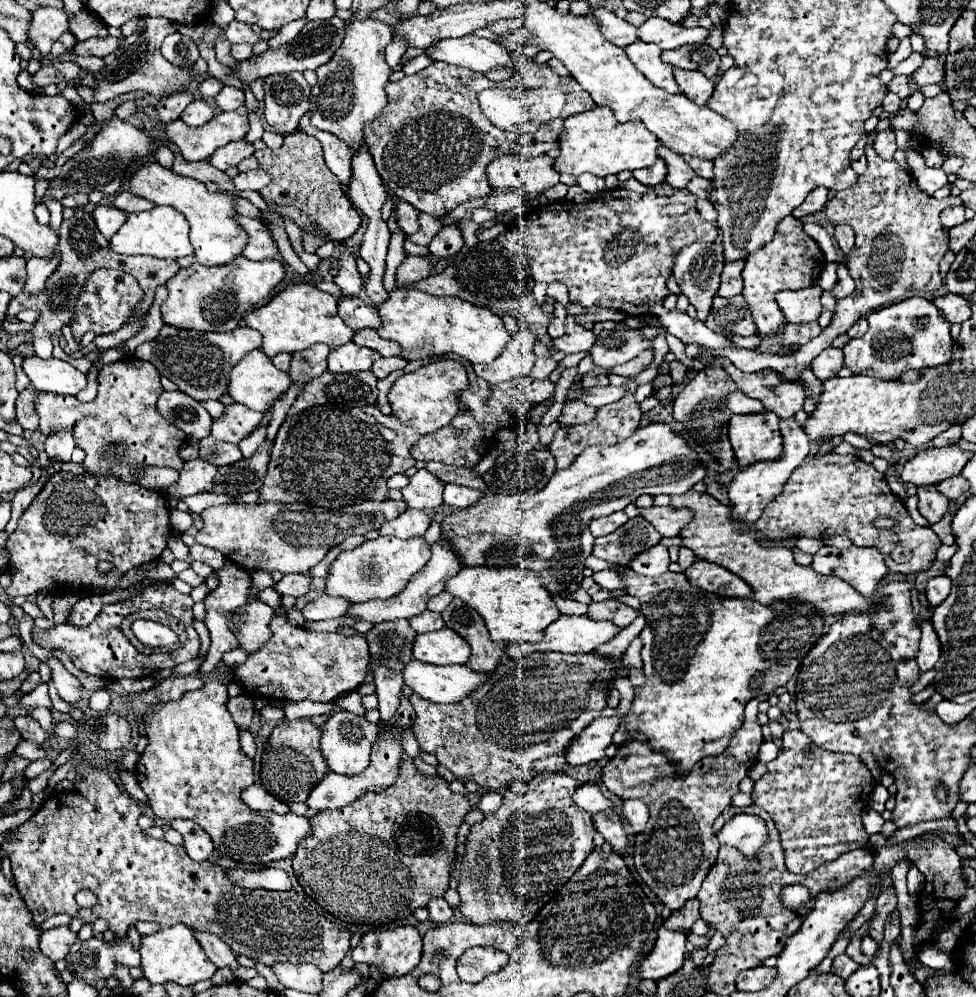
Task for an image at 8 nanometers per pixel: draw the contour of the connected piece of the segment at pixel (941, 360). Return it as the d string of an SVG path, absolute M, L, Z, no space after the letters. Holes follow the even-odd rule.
M910 297L890 307L876 309L868 315L868 331L860 339L852 339L844 347L844 365L852 373L872 375L878 379L900 379L900 375L908 369L924 369L950 363L952 359L952 337L950 337L950 323L940 315L940 309L924 299L924 297ZM916 317L928 317L928 325L922 331L914 331L912 321Z

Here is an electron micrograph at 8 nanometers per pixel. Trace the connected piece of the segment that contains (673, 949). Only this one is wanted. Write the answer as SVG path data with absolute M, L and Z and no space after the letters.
M660 927L654 949L638 967L640 977L658 981L666 975L672 975L672 971L678 971L686 955L686 939L688 931L668 931L666 927Z

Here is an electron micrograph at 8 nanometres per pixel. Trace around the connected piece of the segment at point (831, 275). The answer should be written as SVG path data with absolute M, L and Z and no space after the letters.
M838 261L826 263L826 267L824 267L824 271L822 271L820 279L818 279L818 285L820 285L824 291L830 291L830 289L834 287L834 283L836 283L836 267L838 267L838 265L840 265Z

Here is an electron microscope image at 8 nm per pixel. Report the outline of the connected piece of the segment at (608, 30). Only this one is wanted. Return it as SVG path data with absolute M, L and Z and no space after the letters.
M600 7L600 9L594 9L592 13L596 15L598 23L602 25L602 35L604 35L610 43L626 49L628 45L632 45L632 43L638 41L636 27L630 25L630 23L626 23L624 19L618 19L612 11Z

